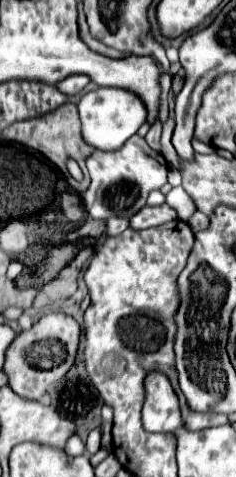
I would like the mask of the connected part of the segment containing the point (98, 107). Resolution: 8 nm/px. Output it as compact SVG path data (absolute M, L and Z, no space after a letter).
M99 87L95 91L89 91L81 97L79 105L79 117L81 117L81 137L87 145L99 149L99 151L117 151L131 135L137 133L137 129L145 123L147 111L143 111L143 103L135 99L129 91Z

